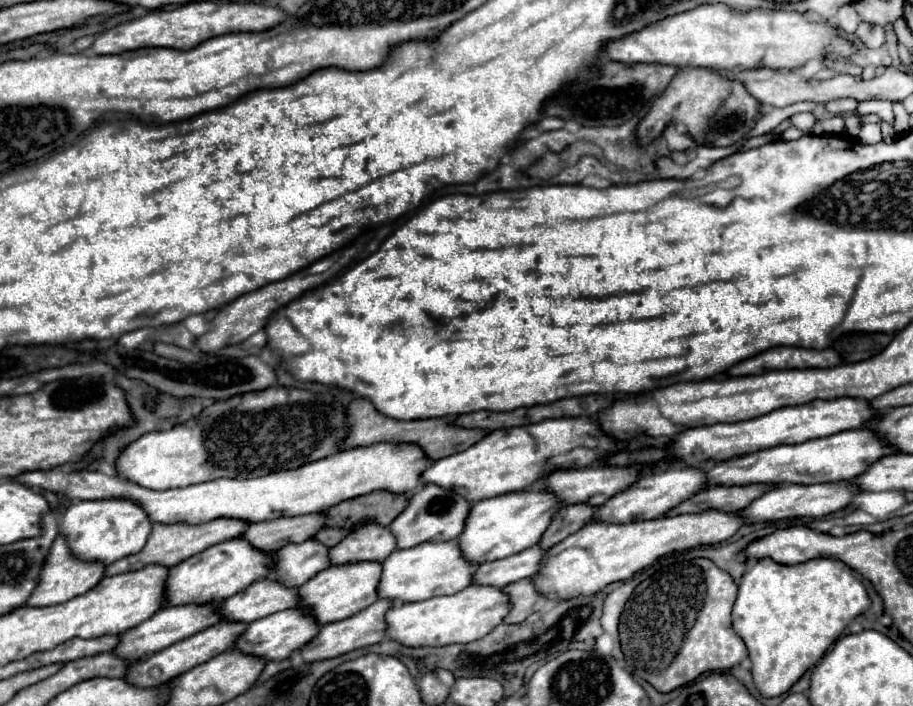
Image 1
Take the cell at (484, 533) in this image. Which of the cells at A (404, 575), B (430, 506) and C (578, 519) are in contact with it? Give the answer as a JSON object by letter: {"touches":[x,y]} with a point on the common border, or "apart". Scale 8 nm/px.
{"A":{"touches":[462,554]},"B":{"touches":[464,523]},"C":{"touches":[548,525]}}

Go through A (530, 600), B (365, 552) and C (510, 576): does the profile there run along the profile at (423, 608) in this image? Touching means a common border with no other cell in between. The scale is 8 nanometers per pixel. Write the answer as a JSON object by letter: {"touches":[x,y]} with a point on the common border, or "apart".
{"A":{"touches":[509,605]},"B":"apart","C":{"touches":[486,585]}}

